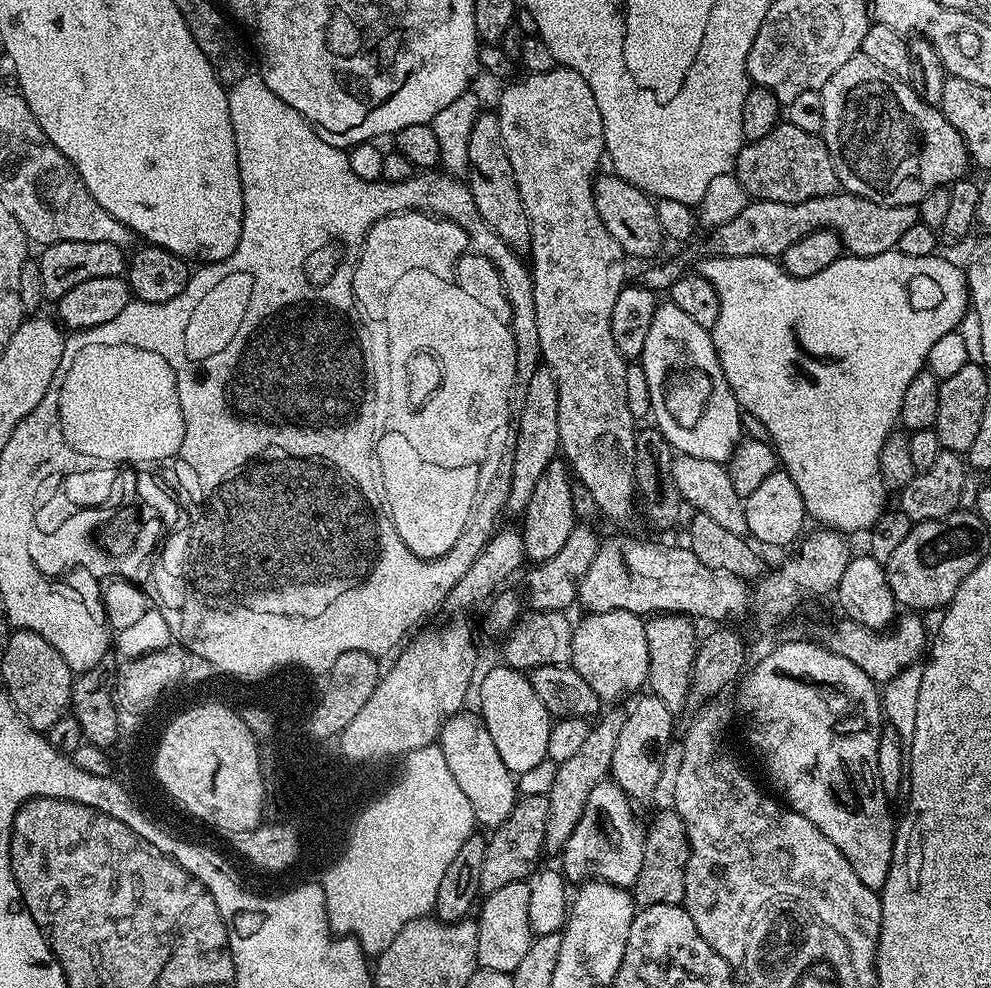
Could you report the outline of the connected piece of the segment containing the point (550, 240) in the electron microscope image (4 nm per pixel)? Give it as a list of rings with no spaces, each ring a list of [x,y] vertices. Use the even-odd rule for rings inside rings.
[[[557,66],[546,70],[546,74],[533,72],[521,75],[521,80],[513,79],[504,92],[504,112],[499,113],[502,126],[502,142],[506,142],[506,154],[510,154],[510,166],[514,166],[514,178],[518,182],[518,194],[522,198],[522,206],[530,218],[530,271],[532,285],[534,286],[534,314],[538,314],[538,342],[543,363],[554,374],[558,382],[558,438],[560,439],[560,452],[563,459],[570,465],[575,479],[590,490],[594,502],[598,502],[601,513],[612,520],[628,520],[638,508],[638,493],[636,491],[636,475],[634,474],[634,454],[636,453],[636,433],[638,421],[630,414],[630,405],[626,403],[626,370],[628,364],[624,356],[614,346],[614,338],[610,334],[610,314],[614,314],[614,301],[618,294],[626,287],[624,280],[624,263],[626,257],[622,246],[610,238],[610,230],[602,226],[602,218],[598,218],[598,210],[594,210],[594,190],[592,185],[594,177],[601,171],[600,159],[605,159],[604,150],[604,123],[602,114],[598,110],[598,102],[594,102],[594,90],[586,86],[586,78],[572,68]]]

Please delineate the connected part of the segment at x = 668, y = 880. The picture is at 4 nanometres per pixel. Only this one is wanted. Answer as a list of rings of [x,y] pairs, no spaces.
[[[665,806],[649,823],[644,837],[644,853],[642,854],[642,870],[638,870],[638,878],[632,885],[630,893],[633,901],[640,908],[649,908],[659,904],[683,905],[686,890],[686,862],[690,854],[686,822],[676,813],[675,808]]]

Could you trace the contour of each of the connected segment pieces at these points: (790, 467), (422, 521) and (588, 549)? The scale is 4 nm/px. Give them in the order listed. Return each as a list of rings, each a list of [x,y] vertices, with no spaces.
[[[895,250],[888,251],[880,254],[874,254],[872,257],[860,257],[849,254],[841,255],[839,260],[830,262],[830,266],[826,266],[826,270],[818,270],[818,274],[810,274],[809,276],[791,276],[779,259],[770,257],[734,257],[732,259],[719,258],[716,256],[704,256],[701,257],[694,266],[697,275],[704,276],[714,286],[714,290],[718,292],[718,322],[714,322],[714,326],[711,331],[714,350],[717,351],[718,362],[721,363],[722,372],[725,374],[726,382],[731,386],[733,393],[736,395],[737,402],[741,409],[750,414],[754,414],[769,430],[770,443],[776,450],[776,454],[779,463],[782,465],[783,471],[787,472],[788,476],[794,482],[794,486],[798,486],[798,494],[802,494],[802,502],[804,503],[804,511],[809,517],[812,516],[817,520],[817,525],[834,528],[837,532],[843,532],[845,534],[853,534],[852,532],[861,532],[861,534],[867,533],[878,522],[878,518],[886,510],[886,504],[884,504],[884,495],[886,495],[886,489],[882,482],[882,474],[880,473],[880,467],[878,466],[878,458],[882,452],[882,446],[886,442],[886,438],[891,436],[894,429],[897,427],[900,419],[900,411],[902,410],[902,397],[906,394],[906,386],[910,386],[911,380],[918,375],[919,372],[925,371],[926,361],[930,354],[930,346],[934,346],[934,342],[938,342],[938,338],[942,338],[945,334],[957,331],[960,323],[963,320],[963,316],[970,310],[969,303],[969,291],[967,278],[965,276],[965,269],[960,268],[956,264],[951,264],[948,260],[943,260],[940,254],[933,254],[926,258],[910,258],[906,254],[897,252]]]
[[[388,436],[380,444],[380,464],[384,464],[384,480],[388,480],[388,496],[392,496],[390,512],[396,512],[392,525],[400,524],[396,532],[404,532],[402,542],[423,560],[437,560],[449,552],[468,526],[470,506],[477,492],[477,465],[432,468],[432,464],[420,464],[416,453],[408,452],[404,436]]]
[[[588,522],[577,523],[576,528],[570,530],[570,538],[566,538],[562,550],[558,550],[558,554],[554,554],[554,558],[539,561],[528,573],[526,573],[527,571],[523,573],[525,576],[520,588],[514,589],[513,592],[501,591],[487,605],[489,608],[488,613],[484,616],[484,628],[490,635],[500,638],[511,632],[512,627],[516,625],[525,610],[564,612],[571,604],[577,603],[582,578],[586,574],[586,570],[590,570],[590,562],[594,562],[594,554],[602,543],[600,538],[596,538],[596,532],[592,527],[593,525]]]

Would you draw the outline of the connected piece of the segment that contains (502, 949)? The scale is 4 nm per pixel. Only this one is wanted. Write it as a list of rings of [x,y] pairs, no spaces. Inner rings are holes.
[[[528,880],[509,882],[507,886],[487,893],[479,905],[476,929],[478,930],[477,965],[490,970],[513,972],[522,962],[526,950],[530,950],[533,942],[530,926],[530,883]]]

